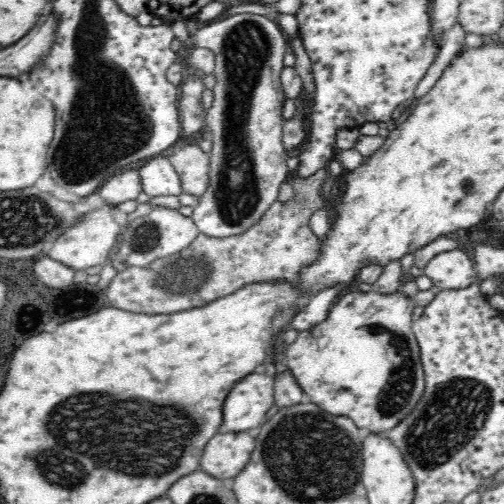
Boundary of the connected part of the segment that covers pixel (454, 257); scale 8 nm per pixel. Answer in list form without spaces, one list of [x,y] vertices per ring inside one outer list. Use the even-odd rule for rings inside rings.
[[[460,249],[438,253],[422,269],[437,290],[464,290],[478,282],[475,263]]]

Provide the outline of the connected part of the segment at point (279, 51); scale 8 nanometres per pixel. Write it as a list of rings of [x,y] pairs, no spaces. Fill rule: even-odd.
[[[234,14],[225,18],[219,18],[213,23],[207,24],[204,28],[198,30],[194,25],[189,25],[190,37],[194,41],[195,47],[203,47],[210,49],[215,56],[215,75],[216,86],[214,86],[214,102],[209,109],[206,110],[204,133],[209,137],[214,144],[212,148],[212,154],[209,155],[209,185],[207,191],[201,196],[201,199],[196,204],[193,212],[193,221],[199,228],[199,232],[203,235],[223,239],[226,237],[233,237],[244,234],[247,230],[250,230],[255,224],[260,222],[260,219],[264,216],[264,213],[274,204],[274,201],[278,198],[278,191],[280,185],[285,182],[286,176],[288,176],[288,166],[286,165],[286,154],[284,154],[285,147],[282,140],[282,104],[287,97],[284,94],[281,86],[281,72],[285,64],[283,63],[284,53],[289,46],[289,40],[287,39],[285,32],[278,25],[273,18],[268,16],[258,16],[258,14]]]

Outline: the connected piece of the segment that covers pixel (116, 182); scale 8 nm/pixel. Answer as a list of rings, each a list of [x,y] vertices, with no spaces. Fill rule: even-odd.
[[[136,170],[109,178],[98,190],[102,200],[108,206],[116,206],[127,200],[136,200],[140,192],[142,192],[142,185]]]

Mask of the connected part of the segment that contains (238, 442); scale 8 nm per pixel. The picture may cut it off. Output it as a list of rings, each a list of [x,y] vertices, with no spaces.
[[[220,432],[208,442],[198,467],[214,478],[229,482],[248,464],[252,450],[254,438],[250,434]]]

